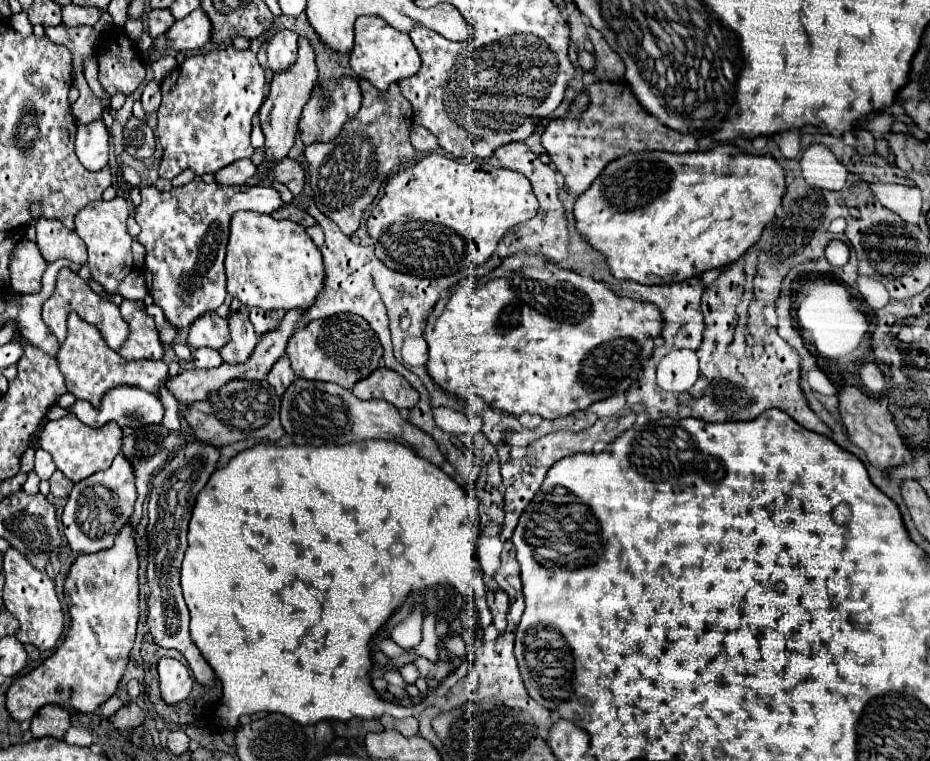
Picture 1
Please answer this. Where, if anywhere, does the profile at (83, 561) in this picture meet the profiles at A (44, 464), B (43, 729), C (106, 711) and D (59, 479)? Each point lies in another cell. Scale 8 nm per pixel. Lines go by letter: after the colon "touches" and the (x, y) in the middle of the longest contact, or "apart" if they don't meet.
A: apart
B: touches (52, 703)
C: touches (105, 700)
D: apart

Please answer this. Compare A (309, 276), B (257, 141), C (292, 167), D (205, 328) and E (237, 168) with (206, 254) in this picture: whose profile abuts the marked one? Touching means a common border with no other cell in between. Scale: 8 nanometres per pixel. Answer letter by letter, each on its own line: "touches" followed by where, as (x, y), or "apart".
A: touches (228, 239)
B: apart
C: touches (257, 184)
D: touches (200, 316)
E: touches (228, 186)

